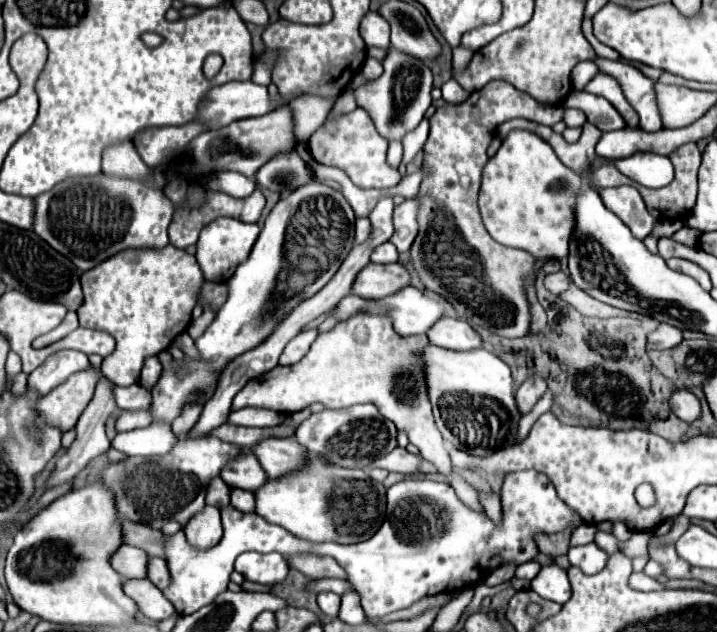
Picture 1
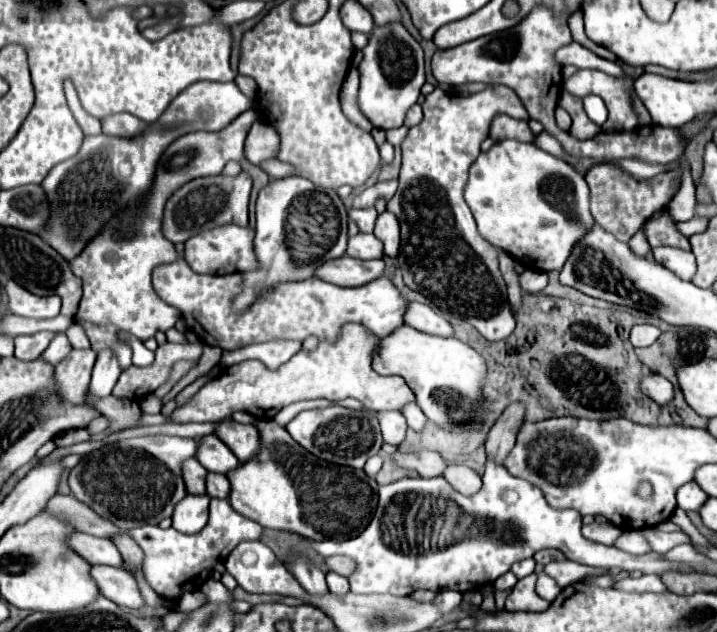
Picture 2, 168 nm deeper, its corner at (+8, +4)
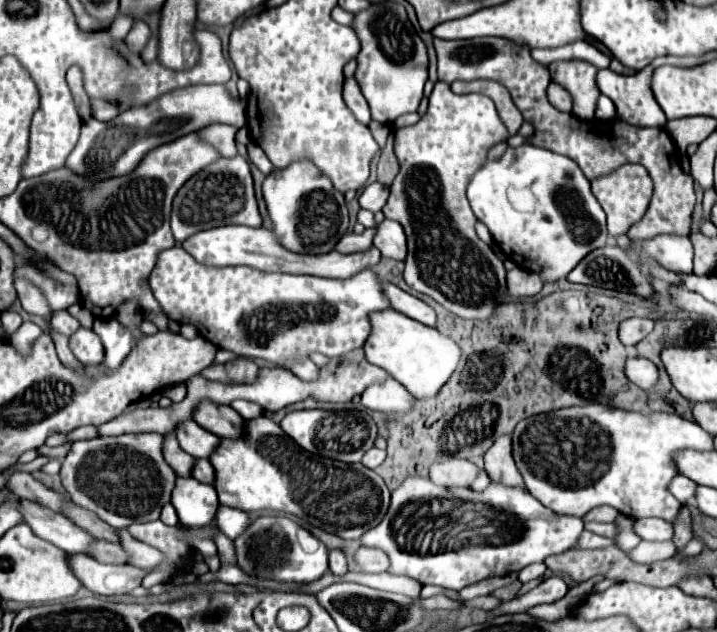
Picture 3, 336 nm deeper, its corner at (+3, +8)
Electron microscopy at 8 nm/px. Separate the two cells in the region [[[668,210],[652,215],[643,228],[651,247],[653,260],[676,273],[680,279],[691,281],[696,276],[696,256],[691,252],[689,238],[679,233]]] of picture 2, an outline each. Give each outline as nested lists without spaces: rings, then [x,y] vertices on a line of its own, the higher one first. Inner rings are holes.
[[[663,209],[654,213],[643,225],[650,247],[670,246],[683,251],[691,251],[689,238],[679,233],[676,225],[677,223],[671,219],[668,210]]]
[[[663,246],[651,248],[653,260],[676,273],[680,279],[691,281],[696,276],[696,256],[691,251],[683,251],[676,247]]]

